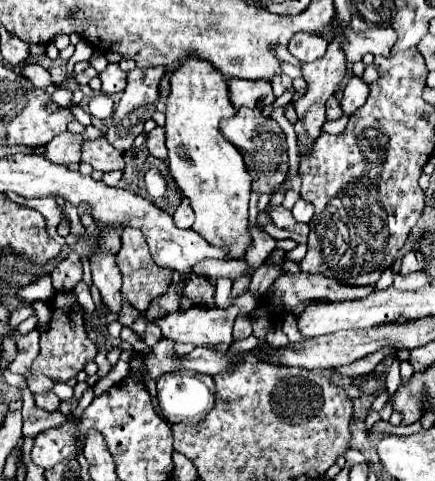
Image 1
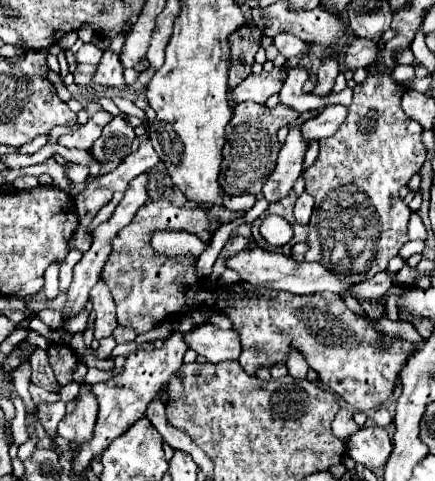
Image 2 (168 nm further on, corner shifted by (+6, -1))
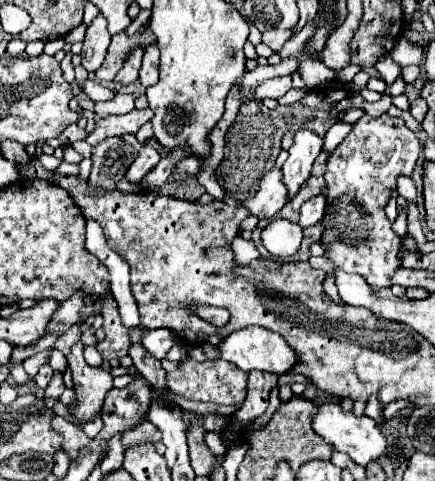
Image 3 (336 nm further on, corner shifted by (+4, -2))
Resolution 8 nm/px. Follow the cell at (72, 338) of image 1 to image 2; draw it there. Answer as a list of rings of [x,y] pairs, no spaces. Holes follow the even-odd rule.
[[[55,342],[55,344],[49,346],[47,354],[49,354],[49,364],[51,364],[59,384],[65,386],[65,384],[73,382],[73,372],[75,372],[75,368],[79,364],[75,352],[67,344]]]

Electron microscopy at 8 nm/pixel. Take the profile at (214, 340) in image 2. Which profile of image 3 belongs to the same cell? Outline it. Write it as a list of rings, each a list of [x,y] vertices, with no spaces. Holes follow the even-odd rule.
[[[245,327],[245,329],[239,329],[239,331],[231,333],[219,345],[219,353],[221,353],[221,359],[227,359],[227,361],[235,363],[241,371],[257,369],[257,371],[269,371],[269,373],[275,373],[275,375],[285,375],[297,363],[295,349],[279,333],[267,331],[263,327]]]

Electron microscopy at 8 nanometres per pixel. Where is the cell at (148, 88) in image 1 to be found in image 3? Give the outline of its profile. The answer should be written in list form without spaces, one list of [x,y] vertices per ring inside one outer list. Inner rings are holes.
[[[133,135],[111,137],[93,147],[91,161],[93,169],[89,175],[91,187],[115,189],[117,181],[121,181],[129,169],[129,165],[137,159],[141,151],[141,143]]]

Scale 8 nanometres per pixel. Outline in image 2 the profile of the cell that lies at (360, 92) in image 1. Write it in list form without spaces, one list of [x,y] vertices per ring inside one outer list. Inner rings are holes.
[[[331,104],[325,106],[321,110],[321,114],[317,118],[313,118],[313,122],[305,124],[305,138],[311,140],[321,140],[327,136],[333,136],[335,130],[339,130],[339,126],[345,122],[349,110],[341,104]]]

